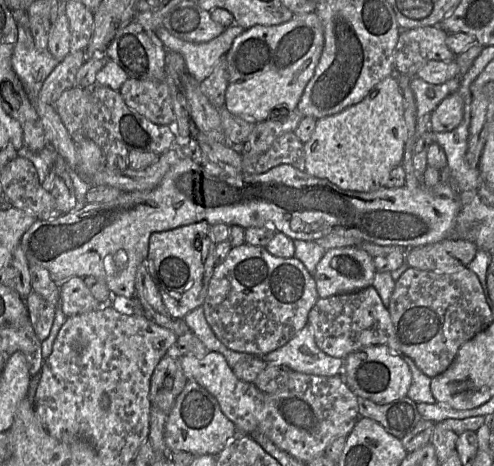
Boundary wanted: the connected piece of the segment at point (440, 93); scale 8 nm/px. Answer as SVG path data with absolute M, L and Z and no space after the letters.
M460 76L441 84L432 84L418 77L412 78L410 88L415 98L417 120L427 112L433 112L444 98L458 92L461 81Z

